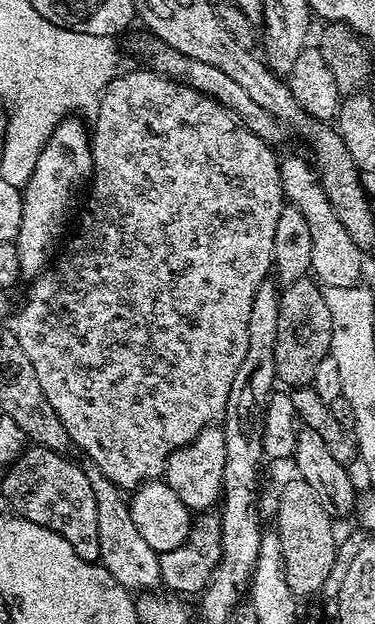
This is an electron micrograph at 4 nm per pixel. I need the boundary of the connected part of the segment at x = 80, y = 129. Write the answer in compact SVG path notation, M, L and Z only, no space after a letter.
M67 116L62 123L48 136L40 156L36 160L36 168L28 180L28 184L22 190L22 203L24 204L24 216L20 216L20 232L16 239L16 245L20 252L20 268L23 277L34 278L41 274L50 265L59 249L58 237L62 234L62 225L66 222L66 213L78 194L78 189L87 185L88 179L94 173L94 161L90 151L91 131L82 122L77 122L77 117Z

